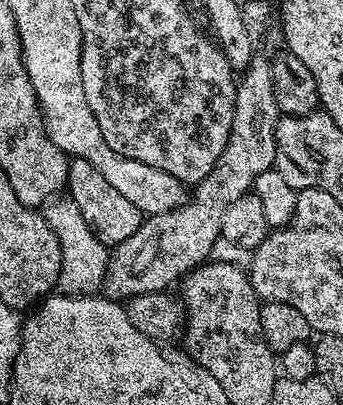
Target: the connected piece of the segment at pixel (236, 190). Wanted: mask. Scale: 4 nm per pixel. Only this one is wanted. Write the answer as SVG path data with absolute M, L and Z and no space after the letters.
M255 55L249 69L241 74L237 82L232 131L216 167L193 186L192 196L185 205L164 215L146 217L136 235L117 245L106 268L105 296L129 299L169 290L173 281L181 282L186 274L193 273L211 256L209 253L213 251L214 244L219 244L222 236L224 211L228 211L236 199L251 192L256 179L260 179L264 171L275 168L276 127L280 114L272 87L273 74L271 62L266 62L262 55Z

